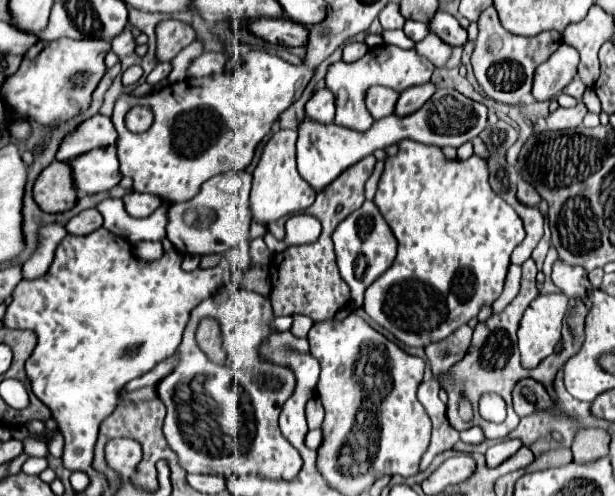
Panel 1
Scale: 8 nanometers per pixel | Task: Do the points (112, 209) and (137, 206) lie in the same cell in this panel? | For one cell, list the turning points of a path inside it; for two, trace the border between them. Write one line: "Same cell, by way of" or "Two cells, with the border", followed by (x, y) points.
Two cells, with the border (122, 199), (127, 212), (135, 218), (146, 218), (154, 214), (155, 210), (163, 204)

